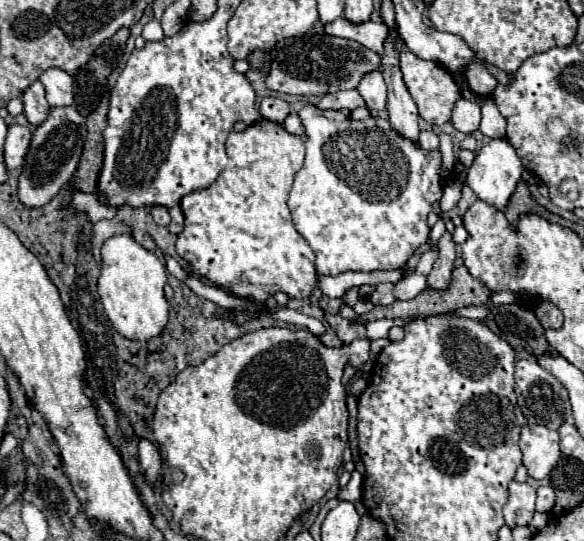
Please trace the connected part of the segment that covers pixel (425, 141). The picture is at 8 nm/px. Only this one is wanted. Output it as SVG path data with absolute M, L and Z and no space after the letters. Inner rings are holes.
M422 130L418 144L420 144L424 150L434 152L434 150L438 150L438 136L436 136L432 130Z

